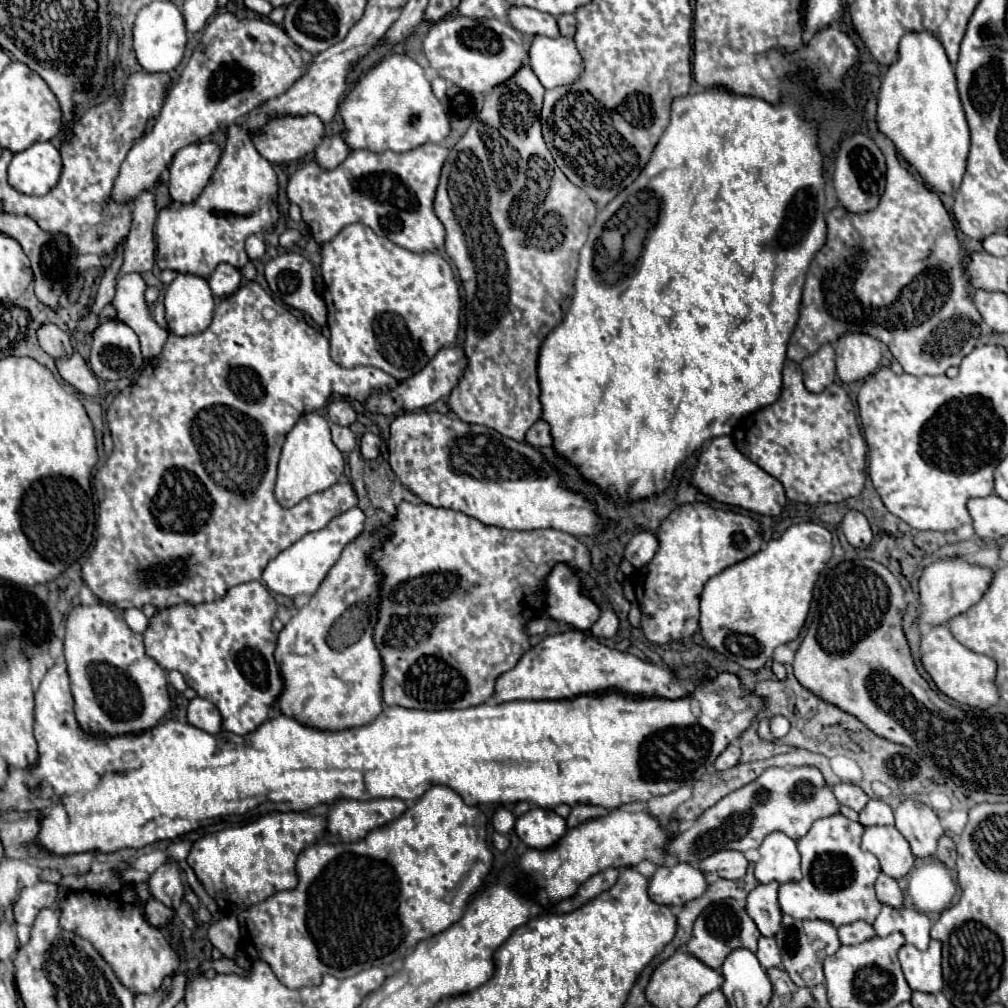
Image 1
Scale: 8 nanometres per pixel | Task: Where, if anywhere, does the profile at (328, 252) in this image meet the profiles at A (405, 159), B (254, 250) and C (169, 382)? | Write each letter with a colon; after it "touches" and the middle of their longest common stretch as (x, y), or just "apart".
A: touches (381, 236)
B: apart
C: touches (357, 365)

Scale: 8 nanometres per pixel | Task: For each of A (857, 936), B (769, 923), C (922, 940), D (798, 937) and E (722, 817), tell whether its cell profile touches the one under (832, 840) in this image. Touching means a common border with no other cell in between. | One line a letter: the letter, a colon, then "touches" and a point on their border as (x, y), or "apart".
A: touches (855, 921)
B: touches (778, 901)
C: touches (878, 914)
D: touches (811, 919)
E: touches (814, 822)

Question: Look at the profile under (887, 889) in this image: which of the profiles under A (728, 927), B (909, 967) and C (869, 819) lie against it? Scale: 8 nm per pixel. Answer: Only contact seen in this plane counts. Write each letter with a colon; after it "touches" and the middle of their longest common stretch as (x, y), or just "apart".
A: apart
B: apart
C: apart

